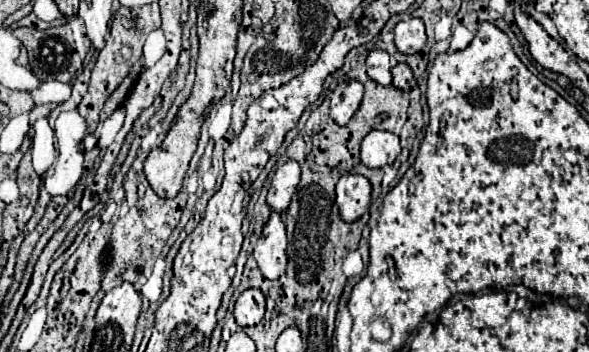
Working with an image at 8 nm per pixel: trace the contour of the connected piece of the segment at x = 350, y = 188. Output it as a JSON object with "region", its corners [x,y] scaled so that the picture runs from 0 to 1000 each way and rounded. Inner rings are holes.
{"region":[[[586,491],[572,514],[572,588],[579,605],[579,622],[589,634],[599,634],[610,622],[630,577],[630,520],[623,503],[606,497],[606,491]]]}

